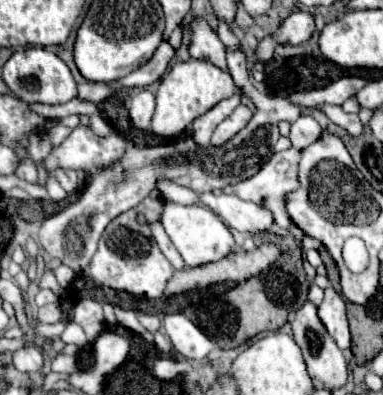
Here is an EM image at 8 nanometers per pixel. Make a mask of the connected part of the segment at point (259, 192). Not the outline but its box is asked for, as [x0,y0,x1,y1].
[224,148,300,228]

